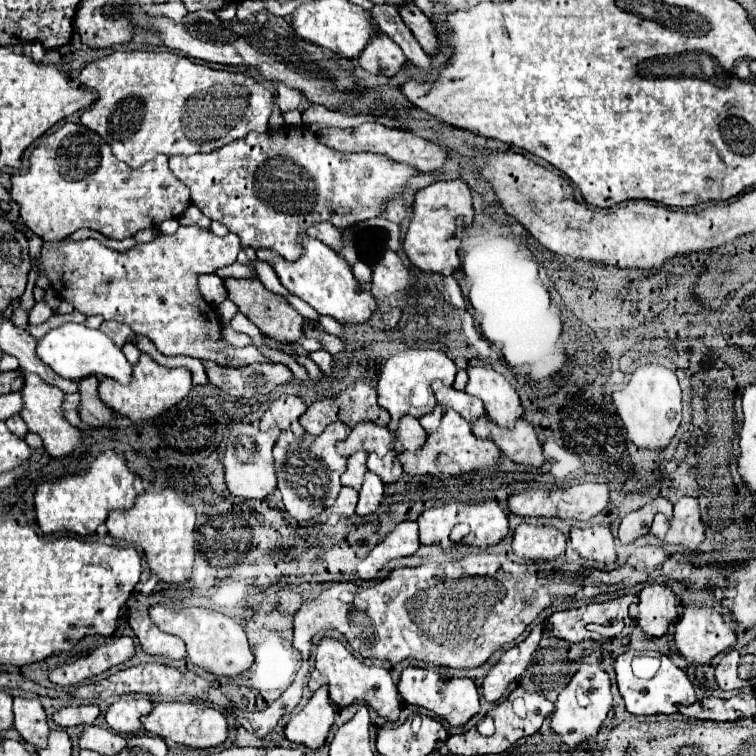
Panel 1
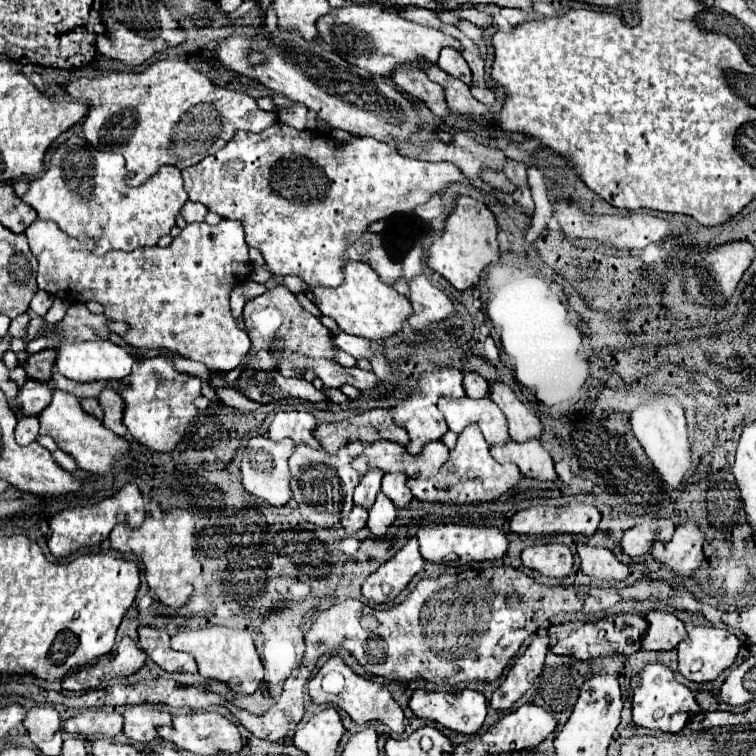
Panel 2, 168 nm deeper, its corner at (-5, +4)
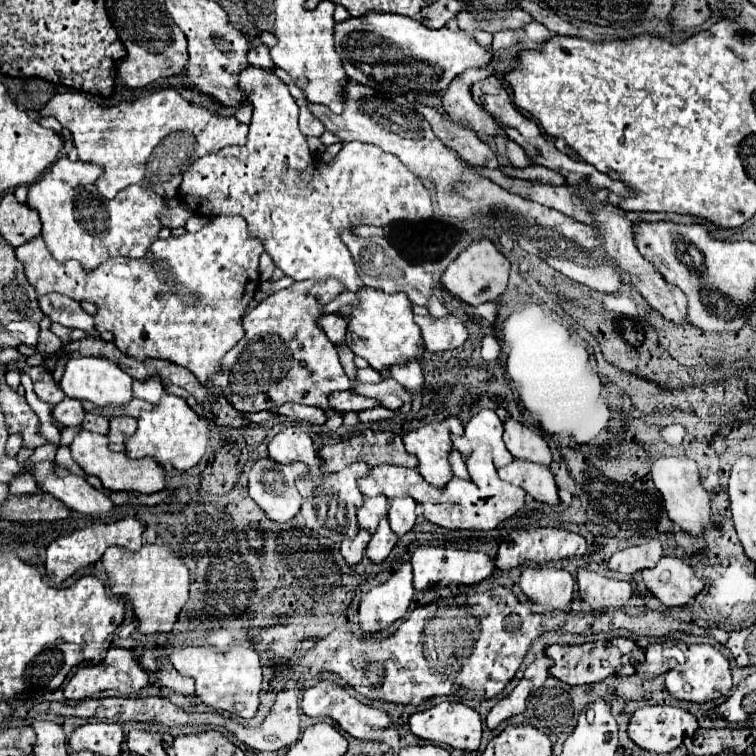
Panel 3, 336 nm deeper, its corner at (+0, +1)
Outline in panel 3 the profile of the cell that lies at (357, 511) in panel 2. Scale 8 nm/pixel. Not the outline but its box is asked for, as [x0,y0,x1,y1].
[340,529,370,565]

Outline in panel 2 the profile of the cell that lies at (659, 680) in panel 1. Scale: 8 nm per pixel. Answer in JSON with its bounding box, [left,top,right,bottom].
[633,662,701,734]

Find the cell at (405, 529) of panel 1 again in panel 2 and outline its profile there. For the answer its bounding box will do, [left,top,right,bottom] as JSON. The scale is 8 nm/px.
[361,538,425,604]

